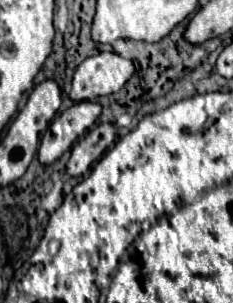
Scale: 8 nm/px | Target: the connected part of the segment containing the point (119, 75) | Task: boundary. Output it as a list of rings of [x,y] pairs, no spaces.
[[[100,52],[86,58],[74,72],[70,98],[74,102],[96,100],[104,94],[114,94],[140,68],[136,60],[118,56],[116,52]]]

